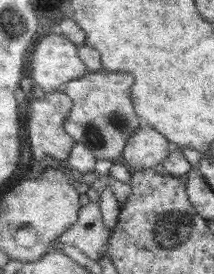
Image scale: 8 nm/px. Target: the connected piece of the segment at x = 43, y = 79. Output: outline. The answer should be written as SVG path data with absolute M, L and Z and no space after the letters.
M73 18L61 21L59 27L61 27L61 31L41 36L40 41L36 42L35 53L33 53L32 78L35 79L35 85L41 87L44 93L54 92L63 83L83 78L89 72L78 54L78 47L85 46L85 31L79 27L78 23L75 23Z

